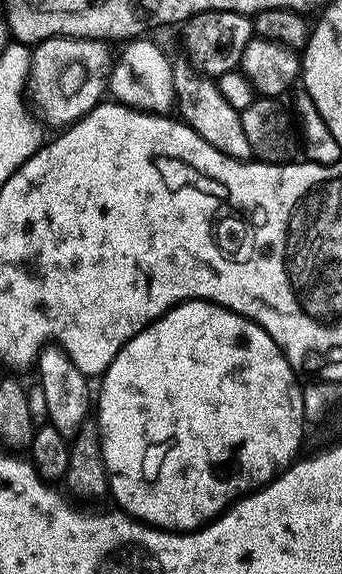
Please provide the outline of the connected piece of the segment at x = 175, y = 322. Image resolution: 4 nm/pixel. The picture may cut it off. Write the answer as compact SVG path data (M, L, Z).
M187 300L170 308L164 316L141 330L123 347L107 367L101 377L103 385L97 388L97 410L99 406L99 437L101 450L105 458L107 487L110 499L115 499L120 509L128 516L143 521L153 528L163 528L167 532L194 532L196 528L210 524L216 516L225 512L236 500L248 495L252 489L258 490L291 467L300 455L299 447L303 444L303 384L292 368L285 354L249 318L222 308L219 304L210 304L207 300Z

